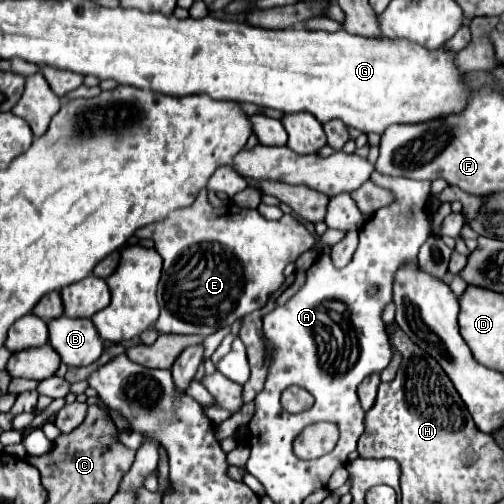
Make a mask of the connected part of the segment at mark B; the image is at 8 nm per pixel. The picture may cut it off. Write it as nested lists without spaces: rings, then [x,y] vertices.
[[[60,316],[48,322],[50,344],[68,366],[88,366],[96,362],[104,344],[88,318]]]

